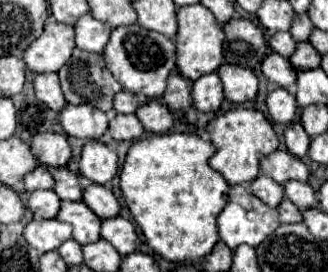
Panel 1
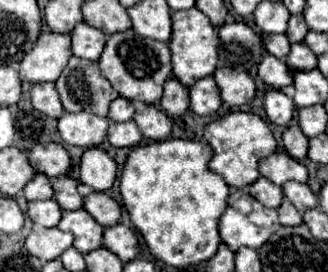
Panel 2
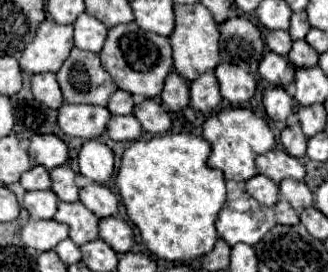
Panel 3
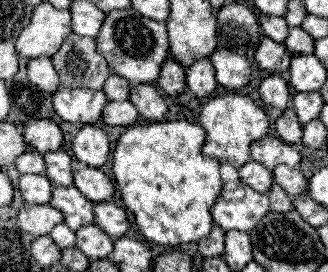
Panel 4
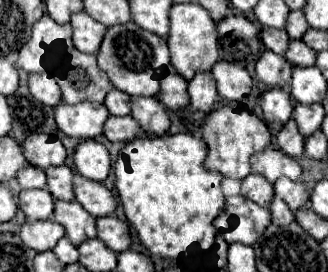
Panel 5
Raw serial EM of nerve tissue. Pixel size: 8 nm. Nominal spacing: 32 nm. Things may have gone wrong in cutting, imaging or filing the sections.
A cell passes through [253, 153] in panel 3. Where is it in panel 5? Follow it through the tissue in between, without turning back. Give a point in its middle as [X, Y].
[233, 134]

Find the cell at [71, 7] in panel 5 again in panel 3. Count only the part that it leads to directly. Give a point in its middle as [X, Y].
[64, 6]

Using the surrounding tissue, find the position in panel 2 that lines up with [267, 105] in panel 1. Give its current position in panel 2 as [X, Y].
[266, 108]

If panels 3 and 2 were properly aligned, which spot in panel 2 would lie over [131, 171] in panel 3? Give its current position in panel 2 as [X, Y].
[132, 178]

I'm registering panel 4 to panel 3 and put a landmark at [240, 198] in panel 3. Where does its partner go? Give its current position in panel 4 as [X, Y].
[236, 185]

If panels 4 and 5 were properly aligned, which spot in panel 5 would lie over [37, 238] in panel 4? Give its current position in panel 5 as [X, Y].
[41, 253]

